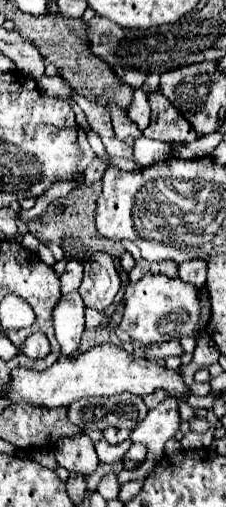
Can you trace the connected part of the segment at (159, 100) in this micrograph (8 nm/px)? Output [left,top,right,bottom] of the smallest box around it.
[143,90,197,144]

